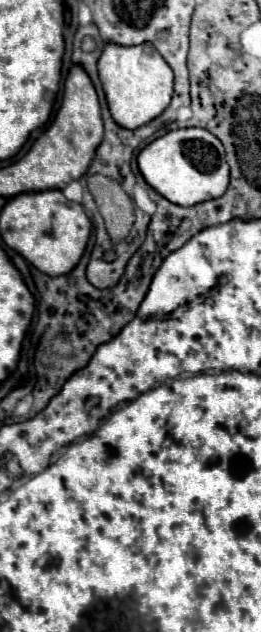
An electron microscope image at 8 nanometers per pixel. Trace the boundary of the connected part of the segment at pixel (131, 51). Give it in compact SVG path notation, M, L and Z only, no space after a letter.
M107 42L97 62L99 78L107 96L113 120L123 128L139 128L157 118L171 102L173 96L173 70L153 44L143 42L137 46L119 46Z

